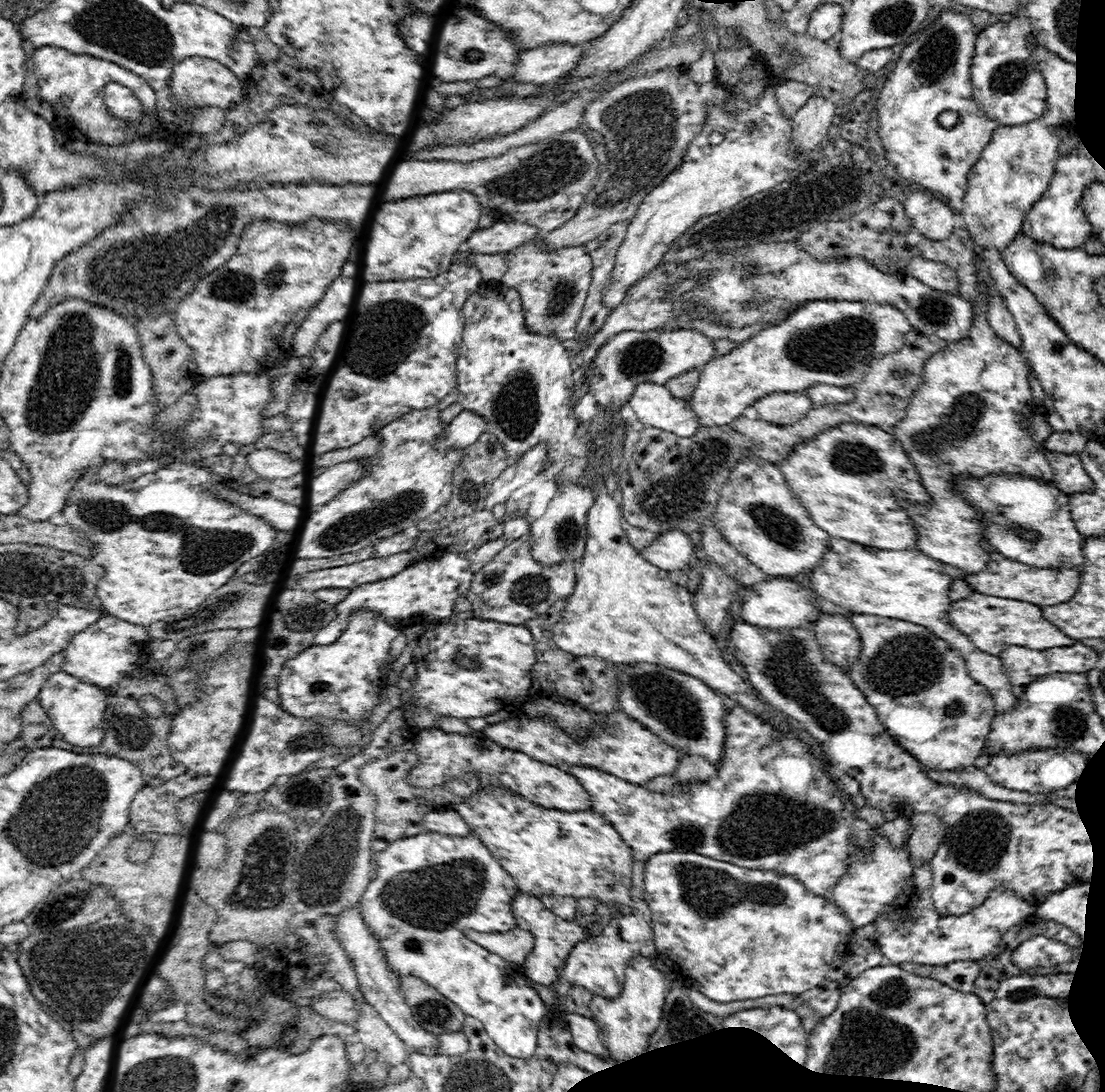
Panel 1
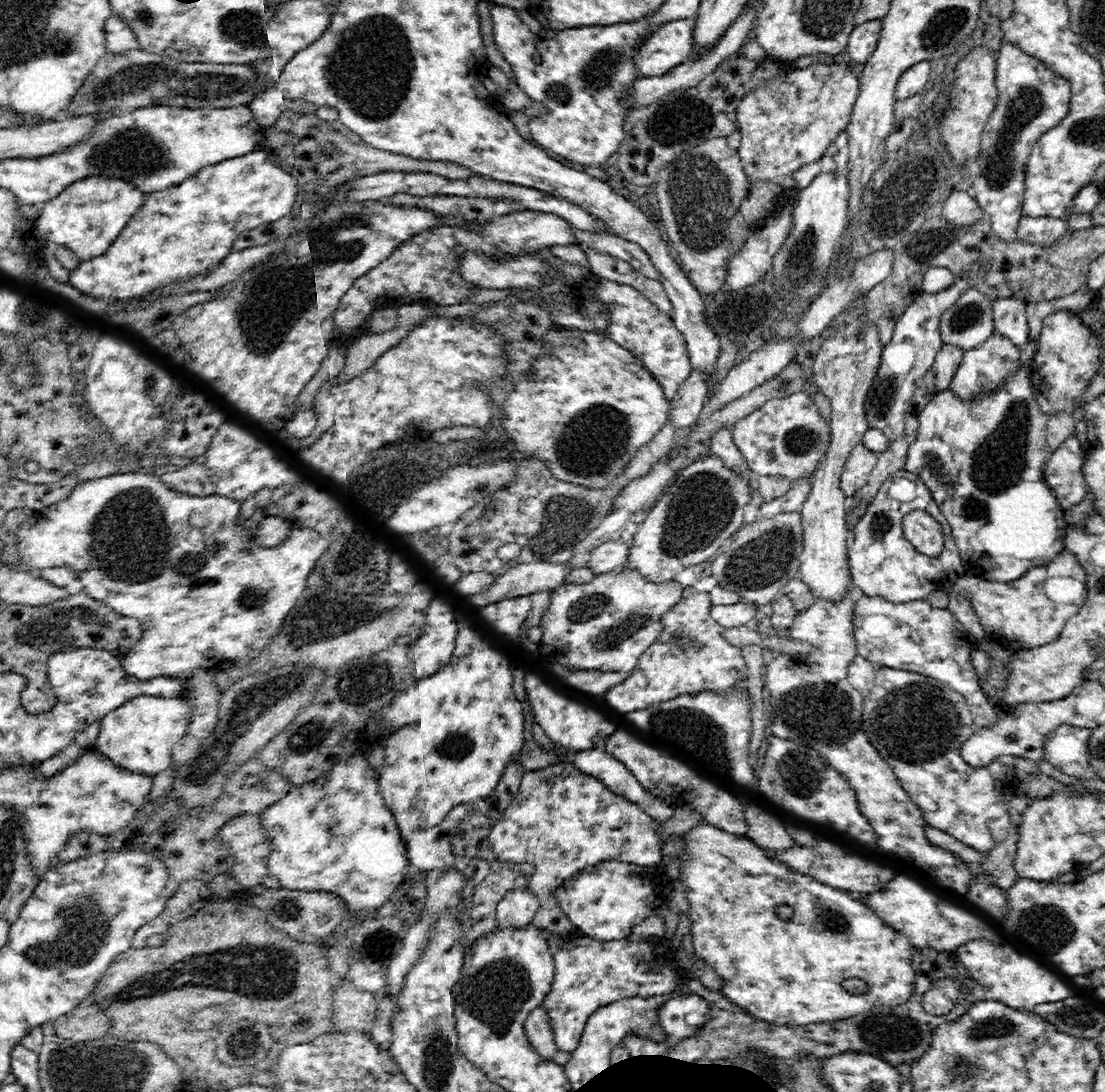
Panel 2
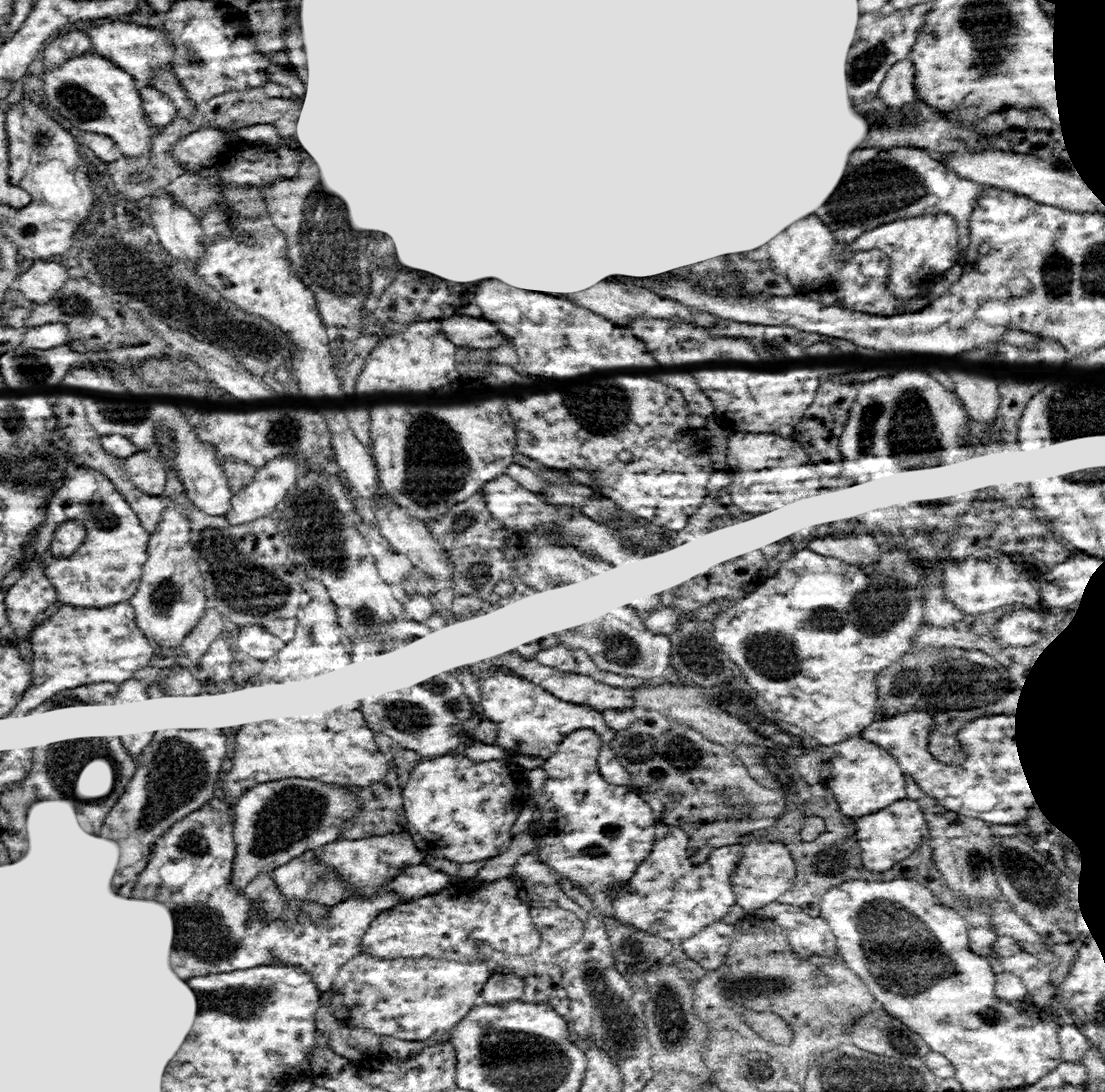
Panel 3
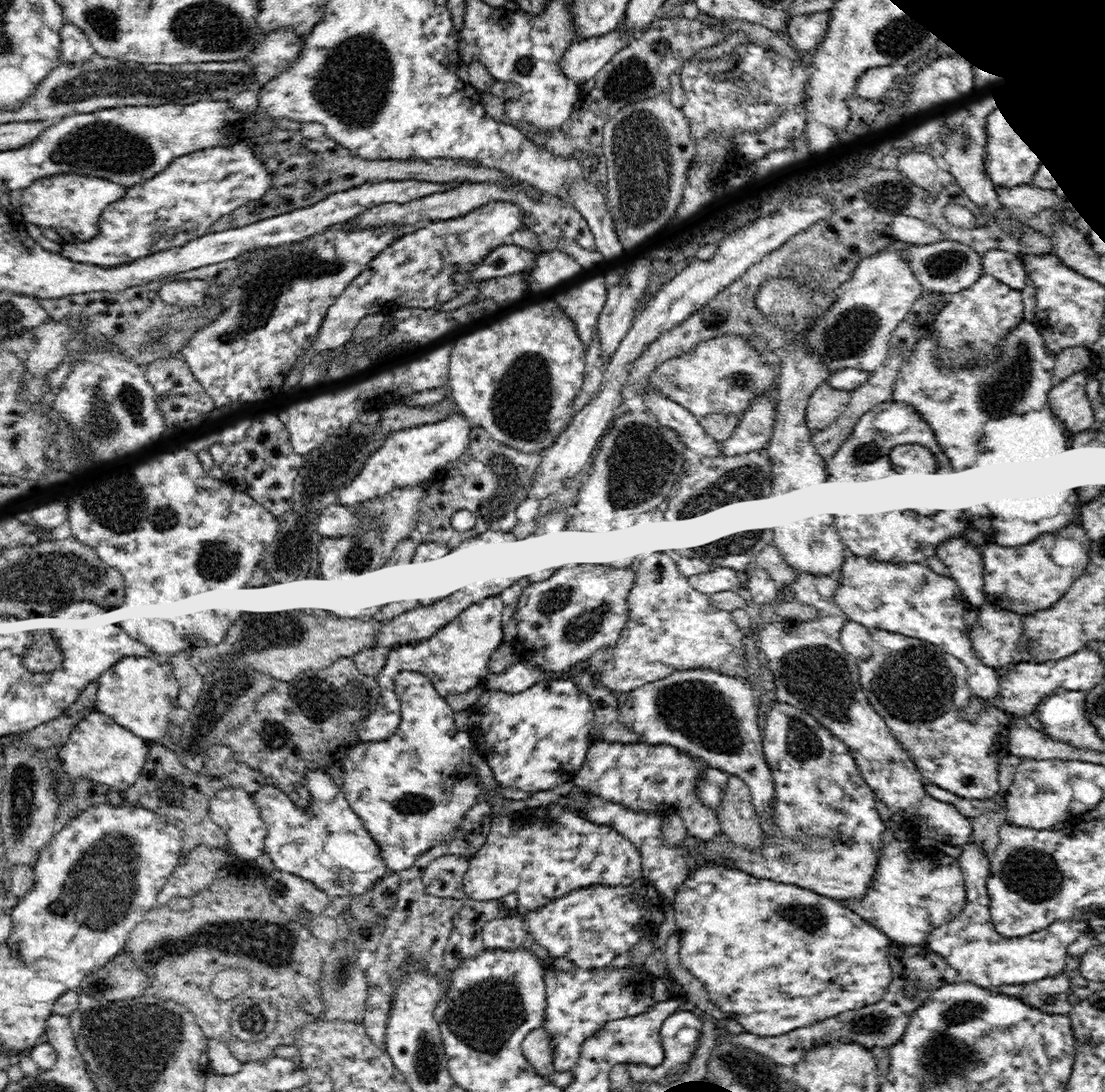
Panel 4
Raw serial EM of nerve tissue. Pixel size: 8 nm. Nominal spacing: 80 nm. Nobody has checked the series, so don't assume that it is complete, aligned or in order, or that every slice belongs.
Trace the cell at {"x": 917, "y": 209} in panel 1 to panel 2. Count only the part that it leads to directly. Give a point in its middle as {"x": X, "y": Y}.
{"x": 959, "y": 209}

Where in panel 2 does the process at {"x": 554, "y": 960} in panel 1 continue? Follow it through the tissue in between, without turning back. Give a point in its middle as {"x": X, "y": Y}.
{"x": 585, "y": 977}

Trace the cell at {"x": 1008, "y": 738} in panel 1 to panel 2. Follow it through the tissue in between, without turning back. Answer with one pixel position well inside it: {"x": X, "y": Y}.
{"x": 1068, "y": 750}

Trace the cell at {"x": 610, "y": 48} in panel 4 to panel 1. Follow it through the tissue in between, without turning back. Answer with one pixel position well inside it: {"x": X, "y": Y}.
{"x": 545, "y": 65}

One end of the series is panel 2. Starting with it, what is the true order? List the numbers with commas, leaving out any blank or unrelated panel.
2, 4, 3, 1

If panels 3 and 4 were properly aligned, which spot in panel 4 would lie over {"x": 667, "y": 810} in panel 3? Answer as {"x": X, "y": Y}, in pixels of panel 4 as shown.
{"x": 332, "y": 758}

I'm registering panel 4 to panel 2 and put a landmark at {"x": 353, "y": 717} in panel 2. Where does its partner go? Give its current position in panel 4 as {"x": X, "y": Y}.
{"x": 310, "y": 729}

